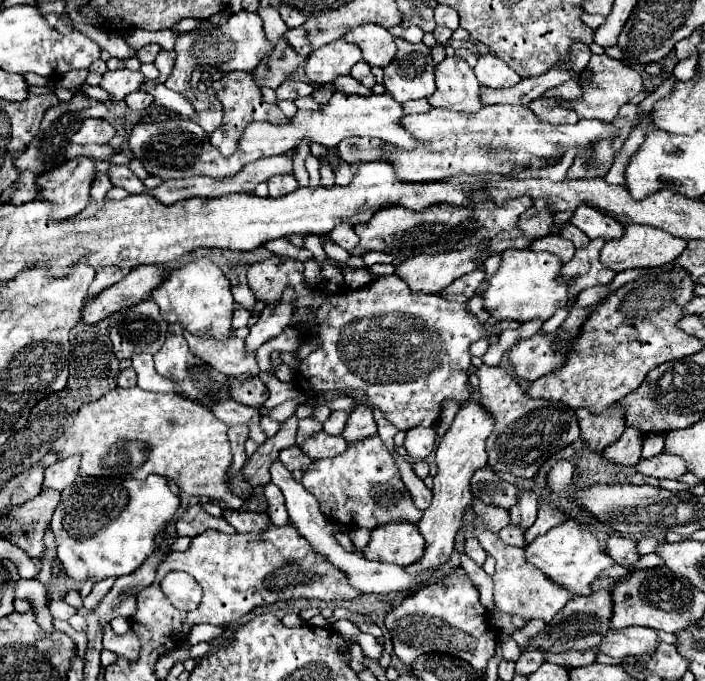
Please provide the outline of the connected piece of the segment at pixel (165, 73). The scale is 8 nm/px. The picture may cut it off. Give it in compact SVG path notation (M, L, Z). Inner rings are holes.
M159 51L159 55L157 55L157 59L155 59L155 67L159 69L159 79L157 81L147 81L149 85L157 85L157 83L165 83L167 81L167 77L169 77L169 73L171 73L171 69L173 69L173 63L175 63L175 51Z

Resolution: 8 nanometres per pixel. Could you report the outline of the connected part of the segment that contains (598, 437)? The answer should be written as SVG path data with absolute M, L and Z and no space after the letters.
M613 403L601 413L593 413L587 411L585 407L579 407L577 417L581 427L581 437L585 439L585 443L589 443L599 451L603 451L609 443L617 441L625 429L625 415L621 403Z

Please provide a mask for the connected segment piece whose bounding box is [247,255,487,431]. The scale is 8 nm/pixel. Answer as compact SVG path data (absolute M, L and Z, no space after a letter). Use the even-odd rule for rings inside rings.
M269 257L261 263L253 263L247 271L247 281L257 299L265 299L271 303L281 297L285 285L295 289L295 311L309 313L311 325L317 325L313 333L319 337L319 349L313 351L307 359L301 361L299 373L307 379L315 393L337 391L337 389L363 389L369 405L383 411L383 415L397 429L411 429L417 425L431 427L439 421L443 405L447 401L465 403L471 399L467 389L467 375L471 367L471 343L479 341L487 335L485 325L465 309L465 303L447 301L441 295L423 295L419 291L411 291L403 279L397 275L381 275L373 279L363 289L347 289L341 287L333 297L323 297L317 289L307 289L303 281L303 263L287 257Z

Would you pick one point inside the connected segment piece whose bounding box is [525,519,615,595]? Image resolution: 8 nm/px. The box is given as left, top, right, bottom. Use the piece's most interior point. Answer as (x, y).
(570, 554)

